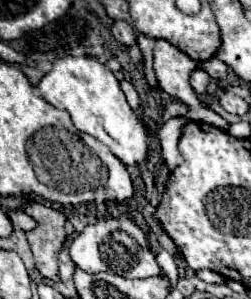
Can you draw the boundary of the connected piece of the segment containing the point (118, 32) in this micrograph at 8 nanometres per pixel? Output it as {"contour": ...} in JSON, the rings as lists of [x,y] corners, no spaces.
{"contour":[[[123,19],[113,21],[111,33],[113,33],[113,37],[115,37],[119,43],[123,43],[123,45],[133,45],[133,43],[135,43],[135,31],[133,31],[133,27],[131,27],[127,21],[123,21]]]}

